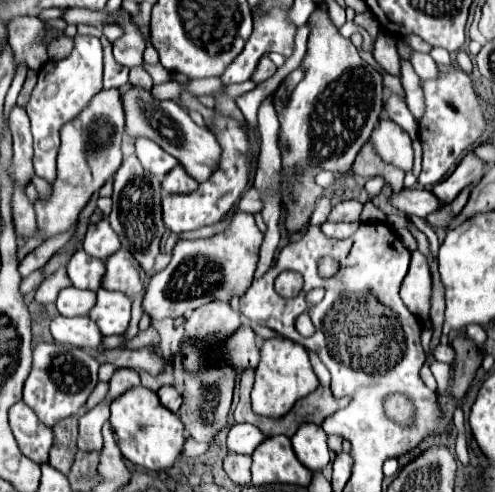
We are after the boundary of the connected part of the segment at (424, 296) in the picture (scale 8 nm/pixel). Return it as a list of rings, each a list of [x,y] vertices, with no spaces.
[[[420,251],[411,252],[408,275],[402,281],[400,297],[404,305],[416,316],[429,319],[430,297],[432,295],[432,275],[428,261]]]

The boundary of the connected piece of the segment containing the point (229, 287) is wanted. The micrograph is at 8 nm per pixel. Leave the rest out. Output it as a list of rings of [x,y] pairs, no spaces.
[[[236,211],[222,233],[206,239],[180,239],[172,251],[170,265],[150,279],[144,297],[144,311],[152,319],[178,319],[206,305],[208,297],[222,303],[238,301],[252,283],[262,237],[264,235],[256,227],[254,215]]]

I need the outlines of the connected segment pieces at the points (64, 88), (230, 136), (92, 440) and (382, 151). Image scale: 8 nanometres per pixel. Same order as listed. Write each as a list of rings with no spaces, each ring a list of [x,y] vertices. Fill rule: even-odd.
[[[74,37],[74,51],[62,61],[48,61],[40,73],[38,83],[26,105],[26,113],[32,123],[34,135],[34,169],[36,175],[54,183],[56,177],[56,153],[60,143],[60,127],[72,121],[90,101],[102,91],[102,45],[98,37]]]
[[[215,111],[214,116],[214,135],[222,147],[222,159],[220,167],[212,173],[212,177],[202,183],[194,193],[188,195],[164,195],[162,197],[162,209],[164,209],[164,223],[166,229],[182,233],[182,231],[192,231],[200,229],[204,225],[212,225],[220,221],[232,205],[238,201],[240,193],[244,191],[250,175],[250,139],[241,129],[236,120],[230,120],[228,117]]]
[[[100,403],[80,417],[78,447],[82,451],[100,451],[102,449],[100,429],[104,421],[108,421],[108,417],[110,417],[110,403]]]
[[[382,119],[380,125],[372,131],[370,137],[376,153],[390,165],[410,171],[412,169],[412,139],[410,135],[394,121]]]

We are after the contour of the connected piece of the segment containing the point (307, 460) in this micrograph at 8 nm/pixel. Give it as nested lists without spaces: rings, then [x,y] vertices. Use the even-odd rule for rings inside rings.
[[[304,423],[292,437],[296,457],[310,471],[320,471],[330,461],[330,449],[326,445],[326,433],[314,423]]]

